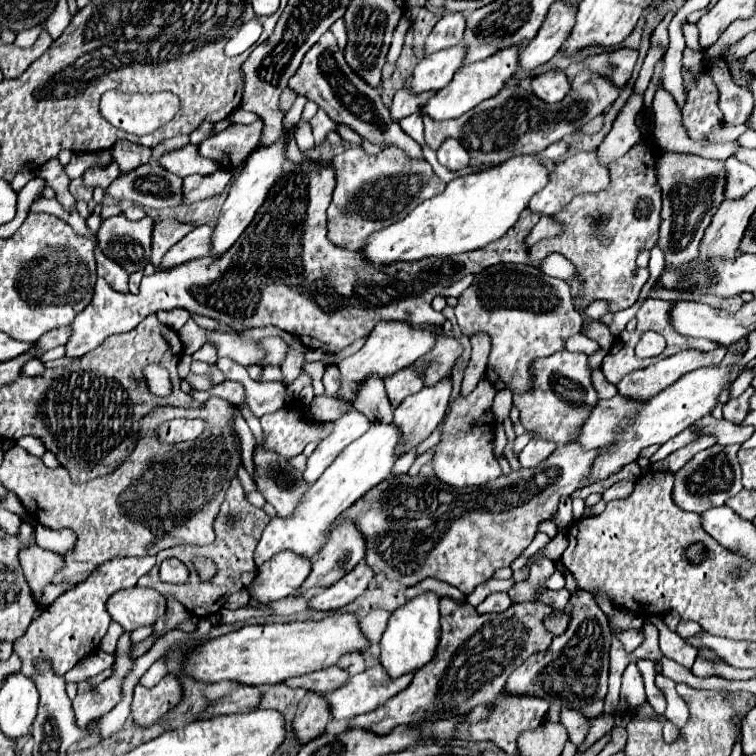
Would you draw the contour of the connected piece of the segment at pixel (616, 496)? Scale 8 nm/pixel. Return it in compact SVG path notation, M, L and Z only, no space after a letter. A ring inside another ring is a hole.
M630 480L616 482L612 488L608 488L608 490L602 494L602 498L604 498L606 502L610 502L610 500L620 500L620 498L626 498L628 494L632 494L632 486L634 486L634 482L630 482Z

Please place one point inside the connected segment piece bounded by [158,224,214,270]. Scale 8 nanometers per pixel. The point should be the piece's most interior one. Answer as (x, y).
(196, 244)

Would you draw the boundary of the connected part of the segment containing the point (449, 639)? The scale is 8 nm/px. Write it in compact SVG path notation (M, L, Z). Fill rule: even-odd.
M450 598L440 600L440 624L442 638L438 650L424 670L416 672L410 686L384 702L368 714L360 714L348 720L348 728L362 728L378 736L390 734L396 726L422 726L422 722L450 720L454 716L468 714L474 706L490 706L490 716L478 724L464 722L454 730L458 740L494 742L500 750L516 754L516 738L522 730L532 730L542 724L544 714L550 708L548 700L530 698L528 694L506 694L506 678L528 656L548 650L552 636L542 626L542 620L550 614L560 614L540 602L512 604L502 614L478 614L470 604L456 606Z

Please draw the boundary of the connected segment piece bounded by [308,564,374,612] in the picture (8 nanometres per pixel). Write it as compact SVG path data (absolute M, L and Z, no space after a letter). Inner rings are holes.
M358 564L350 574L346 574L336 584L312 594L308 600L308 608L310 610L324 610L324 612L326 610L340 610L346 604L350 604L354 598L362 596L372 578L374 578L372 568Z

